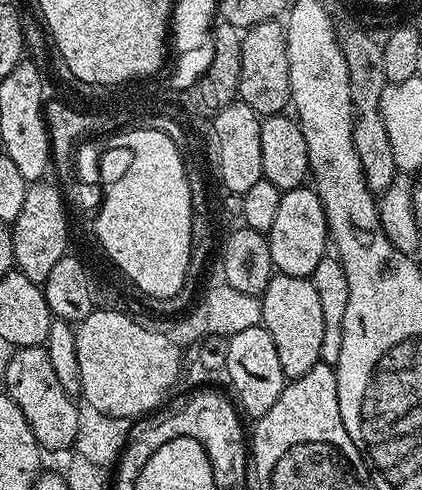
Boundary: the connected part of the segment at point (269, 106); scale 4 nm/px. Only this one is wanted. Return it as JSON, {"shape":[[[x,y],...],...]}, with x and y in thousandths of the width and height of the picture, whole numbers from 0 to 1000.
{"shape":[[[633,41],[576,67],[573,135],[569,137],[566,202],[590,212],[618,241],[671,231],[692,202],[687,135],[682,133],[682,82],[664,76],[661,45]]]}

